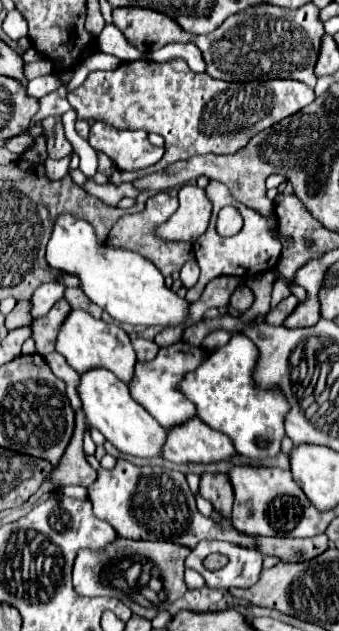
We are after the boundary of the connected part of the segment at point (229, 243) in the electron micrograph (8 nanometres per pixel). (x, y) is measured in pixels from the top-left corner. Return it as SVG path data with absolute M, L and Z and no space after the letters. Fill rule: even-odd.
M210 180L210 184L206 186L206 194L208 198L212 200L214 204L214 212L212 212L212 220L210 220L210 226L208 230L194 242L194 256L196 256L196 262L200 266L200 280L196 286L192 286L186 294L186 298L190 302L196 302L206 284L212 280L212 278L218 278L218 276L236 276L236 278L248 278L248 276L254 276L254 274L262 274L262 272L270 272L272 268L276 268L278 264L278 258L280 258L280 250L282 250L282 244L274 232L274 228L278 227L276 216L270 218L264 218L260 212L240 204L234 196L230 196L228 188L216 180ZM226 204L232 204L240 210L242 218L244 218L244 228L236 234L236 236L220 236L216 232L216 216L220 212L220 208L224 208Z

